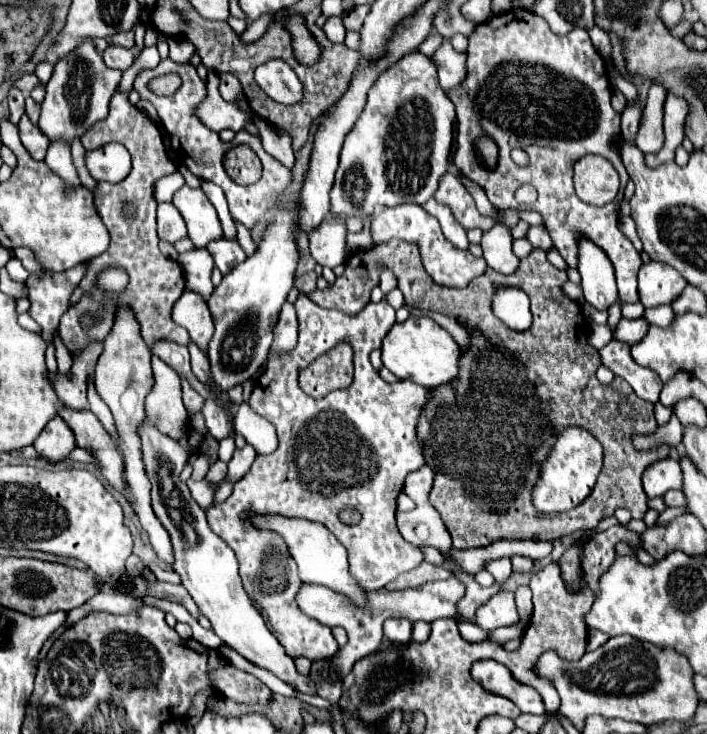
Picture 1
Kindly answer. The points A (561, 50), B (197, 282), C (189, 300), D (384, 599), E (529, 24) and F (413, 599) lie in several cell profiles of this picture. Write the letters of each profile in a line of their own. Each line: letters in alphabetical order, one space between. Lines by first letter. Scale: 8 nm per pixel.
A E
B
C
D F

